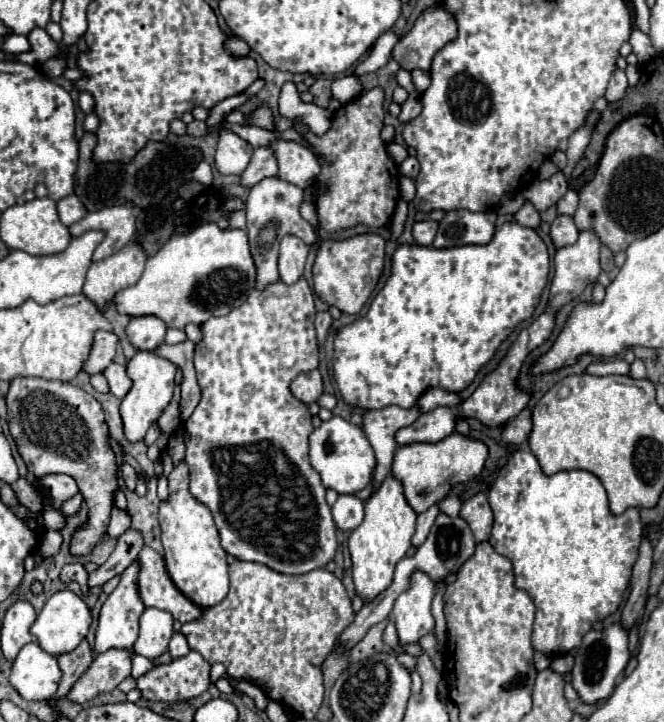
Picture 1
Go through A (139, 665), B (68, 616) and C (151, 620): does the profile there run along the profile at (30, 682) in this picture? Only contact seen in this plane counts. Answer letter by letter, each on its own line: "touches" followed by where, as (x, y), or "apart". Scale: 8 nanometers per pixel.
A: apart
B: touches (45, 650)
C: apart

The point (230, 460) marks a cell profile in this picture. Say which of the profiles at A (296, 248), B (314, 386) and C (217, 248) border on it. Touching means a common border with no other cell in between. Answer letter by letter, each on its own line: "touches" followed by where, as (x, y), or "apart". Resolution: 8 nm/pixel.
A: touches (289, 284)
B: touches (293, 381)
C: touches (230, 310)

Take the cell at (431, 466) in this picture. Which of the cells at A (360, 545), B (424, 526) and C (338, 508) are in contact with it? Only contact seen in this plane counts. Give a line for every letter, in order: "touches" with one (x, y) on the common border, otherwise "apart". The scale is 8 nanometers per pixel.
A: touches (403, 492)
B: touches (427, 508)
C: apart

